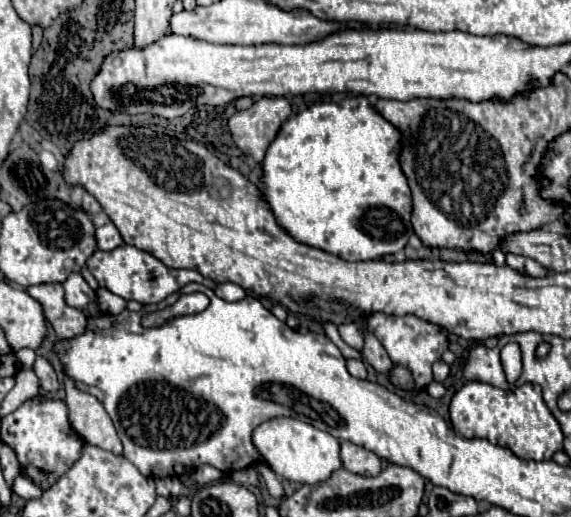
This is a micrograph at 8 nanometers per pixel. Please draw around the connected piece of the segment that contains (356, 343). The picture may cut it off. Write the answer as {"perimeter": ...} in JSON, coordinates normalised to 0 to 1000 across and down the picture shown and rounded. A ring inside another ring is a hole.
{"perimeter":[[[599,625],[592,629],[592,640],[595,640],[595,652],[620,675],[634,675],[634,644],[627,640],[627,632],[620,625]]]}

